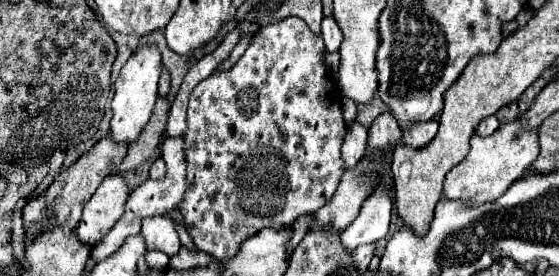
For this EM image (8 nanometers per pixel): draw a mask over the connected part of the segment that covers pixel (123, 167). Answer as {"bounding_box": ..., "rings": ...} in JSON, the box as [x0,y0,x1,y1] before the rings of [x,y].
{"bounding_box":[114,97,170,173],"rings":[[[158,97],[150,123],[146,125],[146,129],[142,131],[142,135],[136,139],[136,143],[130,143],[128,155],[124,157],[124,161],[120,163],[120,167],[114,173],[124,173],[128,169],[134,169],[134,167],[142,165],[146,159],[152,157],[152,153],[156,151],[156,147],[162,141],[168,109],[170,109],[170,101],[166,97]]]}

